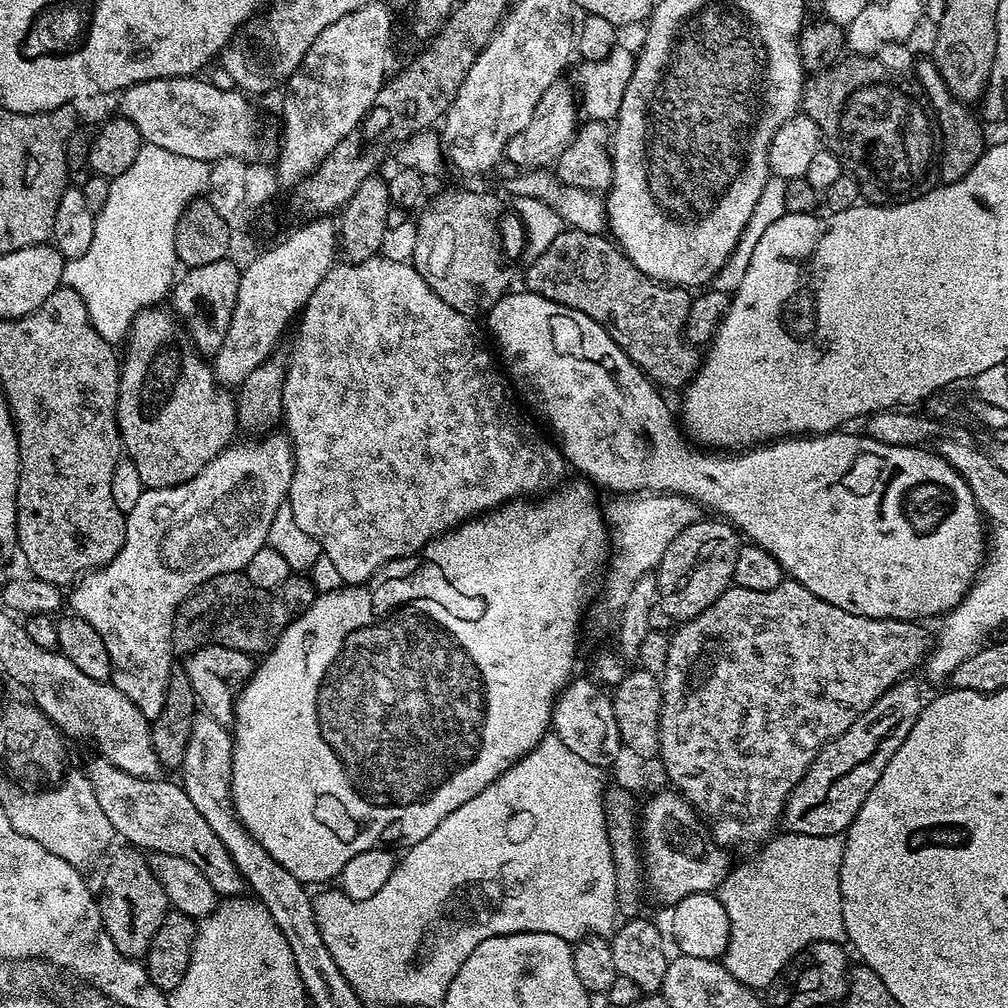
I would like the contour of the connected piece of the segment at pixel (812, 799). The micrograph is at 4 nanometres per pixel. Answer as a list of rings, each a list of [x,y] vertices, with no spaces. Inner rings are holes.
[[[912,678],[899,680],[841,736],[821,748],[784,803],[784,832],[811,836],[838,836],[847,833],[858,810],[862,810],[862,802],[866,802],[870,790],[874,790],[878,778],[882,778],[886,762],[894,758],[894,750],[906,742],[906,734],[914,730],[914,722],[918,722],[922,714],[926,696],[920,693],[920,688],[914,681]]]

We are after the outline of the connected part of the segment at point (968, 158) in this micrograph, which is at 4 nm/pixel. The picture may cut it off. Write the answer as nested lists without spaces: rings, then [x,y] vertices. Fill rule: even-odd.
[[[931,58],[917,59],[914,64],[914,76],[920,79],[920,84],[924,87],[925,94],[928,95],[927,103],[930,105],[935,123],[938,125],[939,175],[949,181],[959,180],[960,177],[970,174],[970,170],[974,170],[978,158],[982,158],[984,153],[986,141],[984,141],[984,132],[980,129],[981,121],[978,116],[978,121],[976,121],[975,114],[968,109],[971,107],[965,101],[952,95],[935,60]]]

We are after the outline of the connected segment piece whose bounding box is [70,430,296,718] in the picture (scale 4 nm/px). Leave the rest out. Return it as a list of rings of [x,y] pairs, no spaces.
[[[280,430],[261,435],[257,440],[260,440],[257,444],[233,443],[186,482],[145,487],[134,510],[126,514],[128,529],[122,550],[118,550],[110,563],[87,573],[71,589],[71,611],[90,622],[90,626],[98,630],[102,642],[106,642],[112,663],[110,682],[146,717],[162,714],[166,702],[168,683],[174,671],[171,624],[179,604],[210,578],[227,572],[243,572],[250,558],[267,545],[270,522],[274,522],[274,514],[278,514],[287,501],[296,469],[292,442]]]

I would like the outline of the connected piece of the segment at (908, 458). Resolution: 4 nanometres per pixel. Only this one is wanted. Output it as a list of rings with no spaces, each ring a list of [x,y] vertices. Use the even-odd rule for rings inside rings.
[[[512,290],[509,291],[507,296],[501,298],[491,310],[489,310],[486,317],[486,323],[488,323],[489,330],[492,331],[493,338],[496,339],[497,346],[500,347],[501,357],[499,356],[499,359],[502,361],[502,364],[502,359],[504,359],[505,365],[503,364],[503,367],[506,369],[507,379],[511,381],[511,383],[512,380],[516,383],[516,388],[520,391],[521,398],[524,399],[530,407],[537,408],[537,410],[540,411],[541,418],[548,423],[549,429],[547,428],[547,431],[551,433],[560,451],[564,453],[565,461],[567,461],[571,467],[573,464],[573,466],[581,472],[577,472],[581,477],[587,478],[593,485],[599,486],[599,484],[601,484],[602,487],[609,488],[610,491],[616,492],[612,494],[672,493],[674,495],[682,495],[688,499],[696,500],[697,503],[699,503],[701,507],[709,513],[723,518],[727,521],[727,523],[731,524],[733,528],[743,533],[743,535],[747,537],[751,543],[758,545],[760,548],[764,548],[770,554],[774,554],[776,561],[784,567],[785,573],[787,573],[791,579],[797,580],[802,586],[806,586],[806,590],[810,590],[810,594],[818,594],[818,598],[822,598],[826,602],[830,602],[830,606],[838,606],[838,610],[846,610],[850,614],[858,614],[859,616],[865,616],[866,618],[878,618],[879,620],[911,620],[916,622],[921,618],[924,618],[920,616],[937,616],[937,618],[940,618],[951,612],[953,608],[957,608],[959,606],[964,596],[972,589],[973,584],[976,582],[976,577],[980,574],[980,569],[983,568],[986,563],[986,532],[984,536],[984,524],[986,525],[985,517],[982,515],[980,508],[974,500],[974,494],[970,492],[970,486],[966,486],[966,482],[958,474],[958,470],[954,470],[954,466],[950,466],[950,462],[946,462],[940,457],[939,451],[932,450],[932,452],[927,452],[928,448],[924,446],[912,447],[910,445],[887,445],[886,442],[876,441],[867,434],[855,436],[854,433],[848,432],[852,430],[837,430],[834,432],[825,432],[823,434],[805,434],[802,436],[793,436],[791,438],[781,438],[767,444],[749,447],[747,450],[737,451],[735,454],[721,454],[716,450],[696,450],[700,452],[692,452],[693,445],[690,443],[689,437],[682,431],[681,425],[678,423],[674,412],[674,417],[672,417],[672,412],[668,409],[667,402],[660,397],[660,395],[662,395],[661,389],[644,375],[643,370],[638,367],[618,345],[616,345],[614,338],[610,338],[610,334],[606,334],[604,327],[602,327],[598,322],[594,322],[594,318],[586,318],[586,314],[582,314],[578,310],[570,310],[570,306],[562,306],[558,302],[550,302],[550,298],[542,298],[533,292],[529,292],[527,290],[516,292],[516,290]]]

